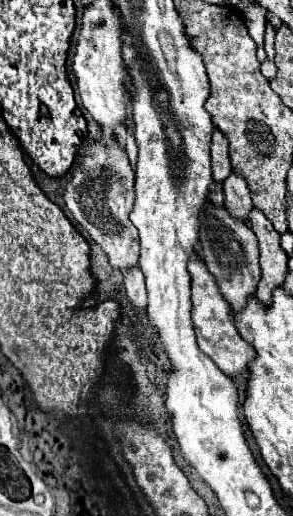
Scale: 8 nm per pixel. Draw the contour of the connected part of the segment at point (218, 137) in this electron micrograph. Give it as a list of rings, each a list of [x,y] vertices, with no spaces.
[[[213,127],[213,137],[211,137],[211,169],[213,169],[213,181],[217,183],[223,183],[223,179],[229,175],[231,169],[227,141],[217,127]]]

